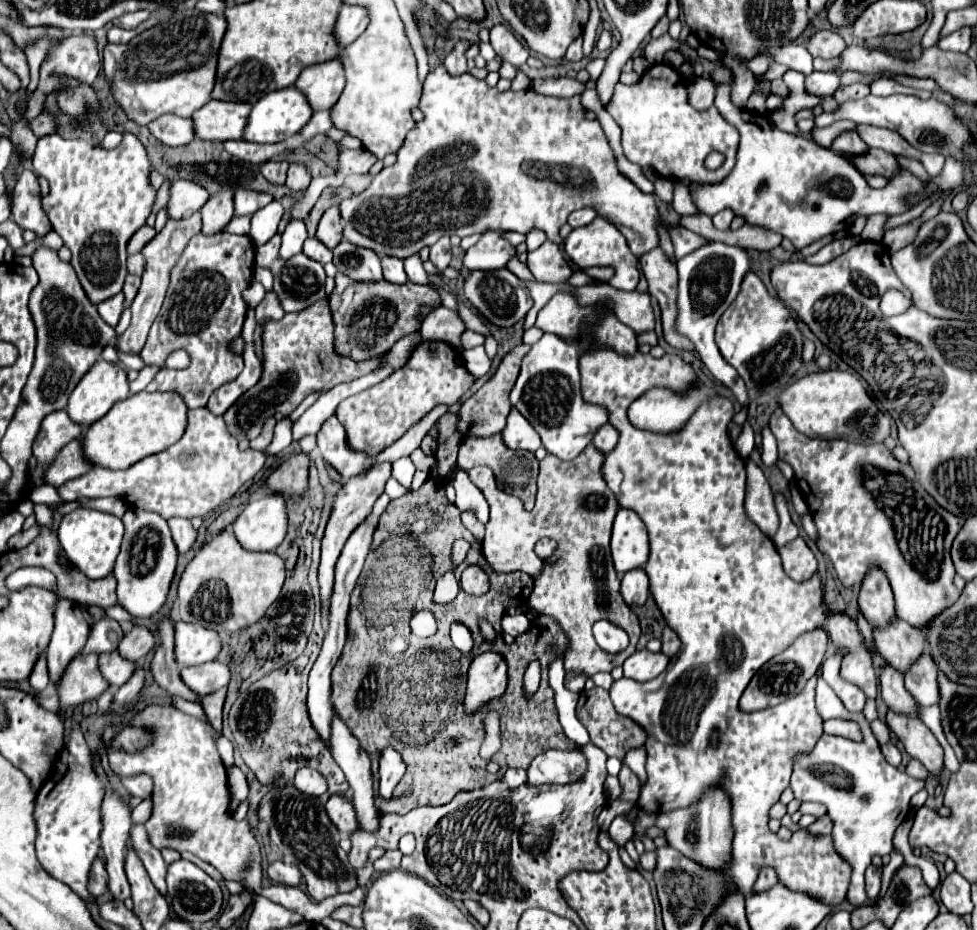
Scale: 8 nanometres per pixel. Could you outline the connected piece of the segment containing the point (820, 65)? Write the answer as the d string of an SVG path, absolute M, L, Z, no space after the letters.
M840 57L833 58L831 60L824 60L821 58L813 59L813 67L817 71L827 72L833 71L837 65L839 65Z

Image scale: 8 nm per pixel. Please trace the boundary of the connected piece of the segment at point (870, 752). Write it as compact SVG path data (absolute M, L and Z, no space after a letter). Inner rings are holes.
M851 713L851 719L861 725L863 741L855 743L845 737L821 735L815 749L797 759L791 775L791 789L799 801L817 801L827 805L827 813L833 821L833 847L851 865L847 901L853 907L861 907L867 903L863 879L865 869L871 865L875 855L883 857L895 849L895 829L905 821L903 817L909 811L911 797L919 793L925 783L901 773L885 761L869 721L863 719L863 713Z

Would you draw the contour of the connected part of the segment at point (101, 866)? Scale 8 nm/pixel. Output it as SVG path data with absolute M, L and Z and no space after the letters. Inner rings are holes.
M97 859L97 861L93 863L93 869L91 869L89 891L91 891L95 897L101 897L101 895L105 895L105 893L109 891L109 889L107 889L107 881L109 881L109 875L107 875L105 863Z

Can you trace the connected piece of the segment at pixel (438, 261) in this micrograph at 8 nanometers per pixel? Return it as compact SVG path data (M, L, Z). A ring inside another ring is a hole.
M441 237L433 247L431 247L431 257L429 257L439 269L445 269L451 263L451 243L449 237Z

